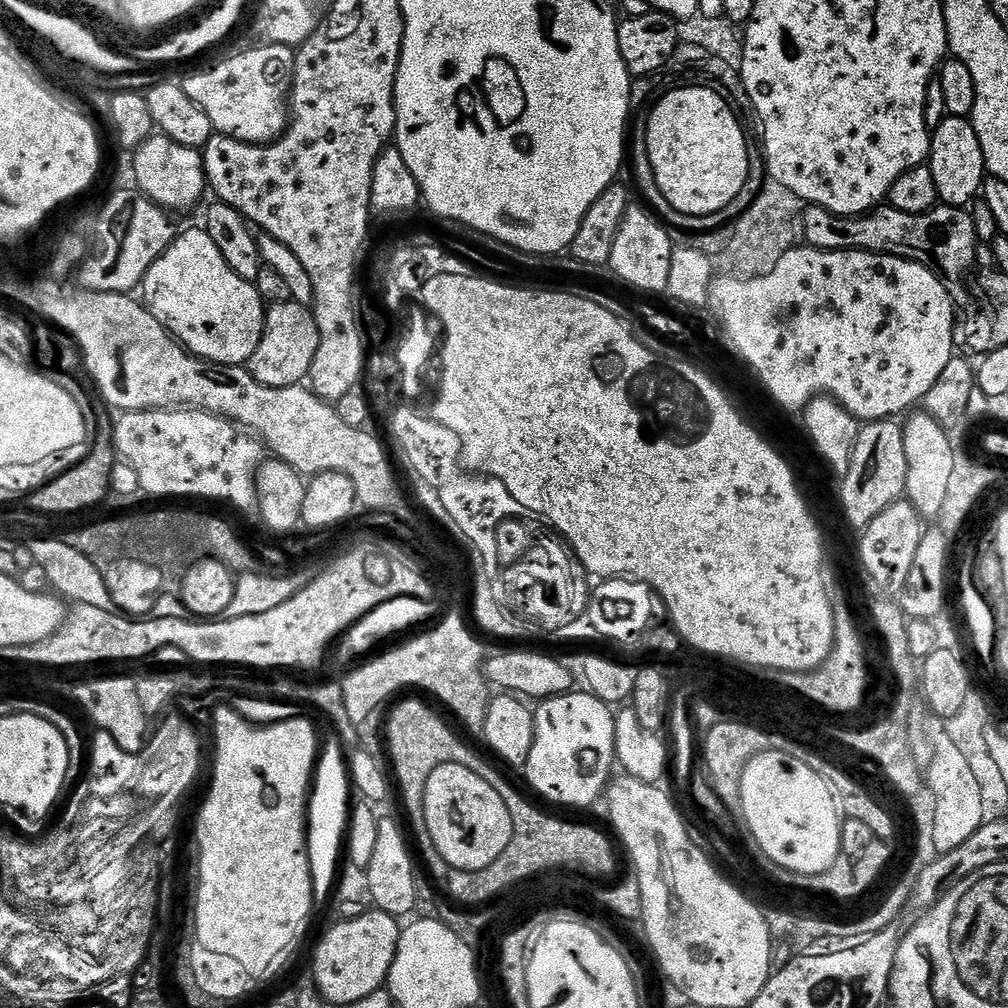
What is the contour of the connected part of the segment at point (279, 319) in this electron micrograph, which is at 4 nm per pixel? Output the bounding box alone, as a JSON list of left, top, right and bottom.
[246,299,320,388]

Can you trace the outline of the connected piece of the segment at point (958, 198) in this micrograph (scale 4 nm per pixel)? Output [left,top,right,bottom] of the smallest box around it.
[926,115,986,209]

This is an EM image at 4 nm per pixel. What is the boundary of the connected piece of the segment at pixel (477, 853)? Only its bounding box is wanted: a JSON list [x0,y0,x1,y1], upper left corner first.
[424,764,514,872]

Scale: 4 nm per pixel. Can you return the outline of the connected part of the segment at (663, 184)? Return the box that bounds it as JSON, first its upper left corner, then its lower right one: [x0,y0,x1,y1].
[643,88,750,216]

